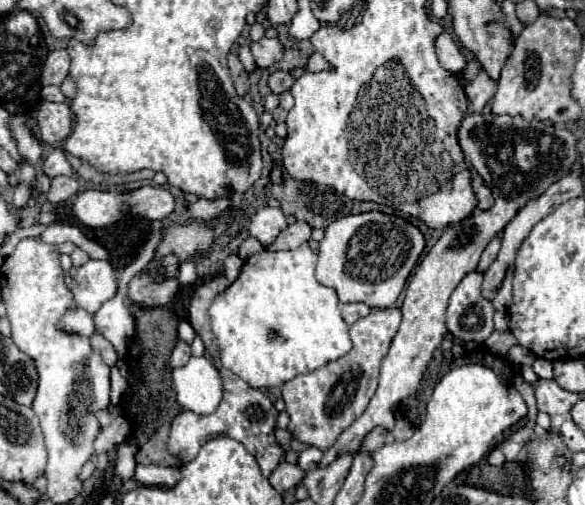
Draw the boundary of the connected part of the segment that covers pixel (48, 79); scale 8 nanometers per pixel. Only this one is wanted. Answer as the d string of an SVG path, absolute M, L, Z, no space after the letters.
M65 48L61 50L53 50L43 66L43 74L41 74L41 82L47 84L61 84L67 76L69 76L69 66L71 66L71 58L69 52Z

